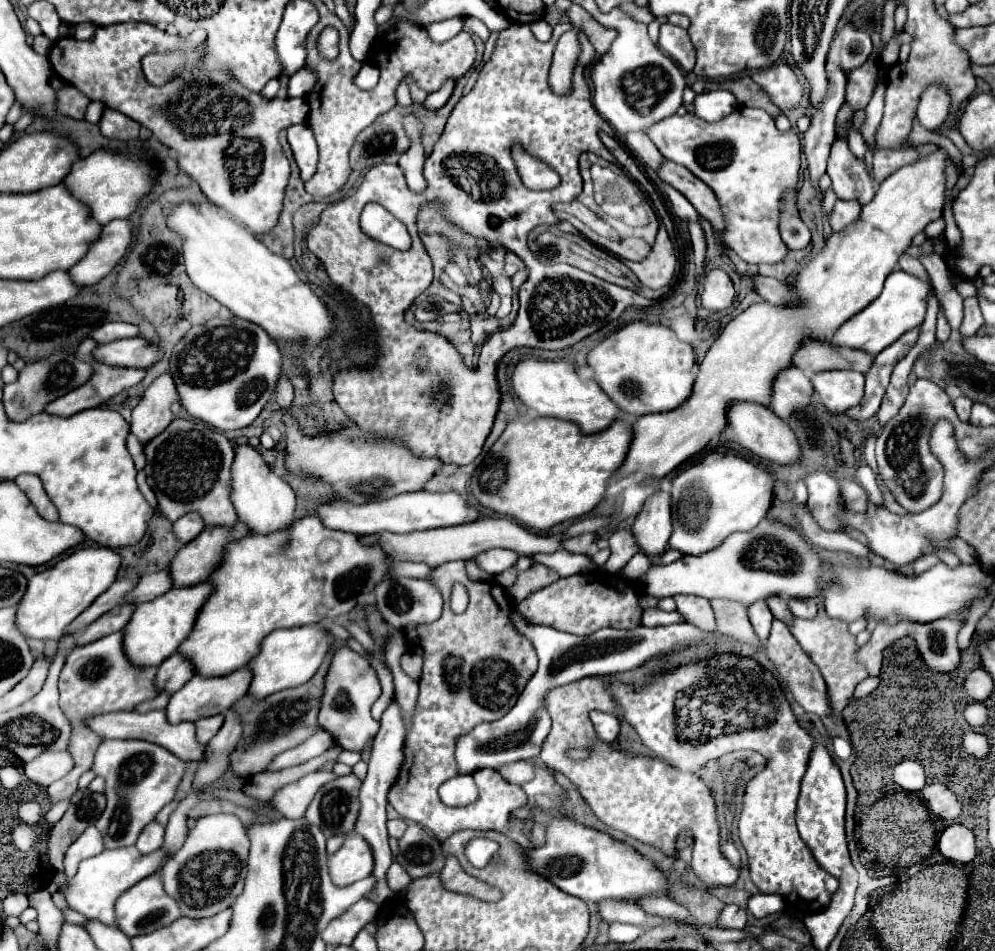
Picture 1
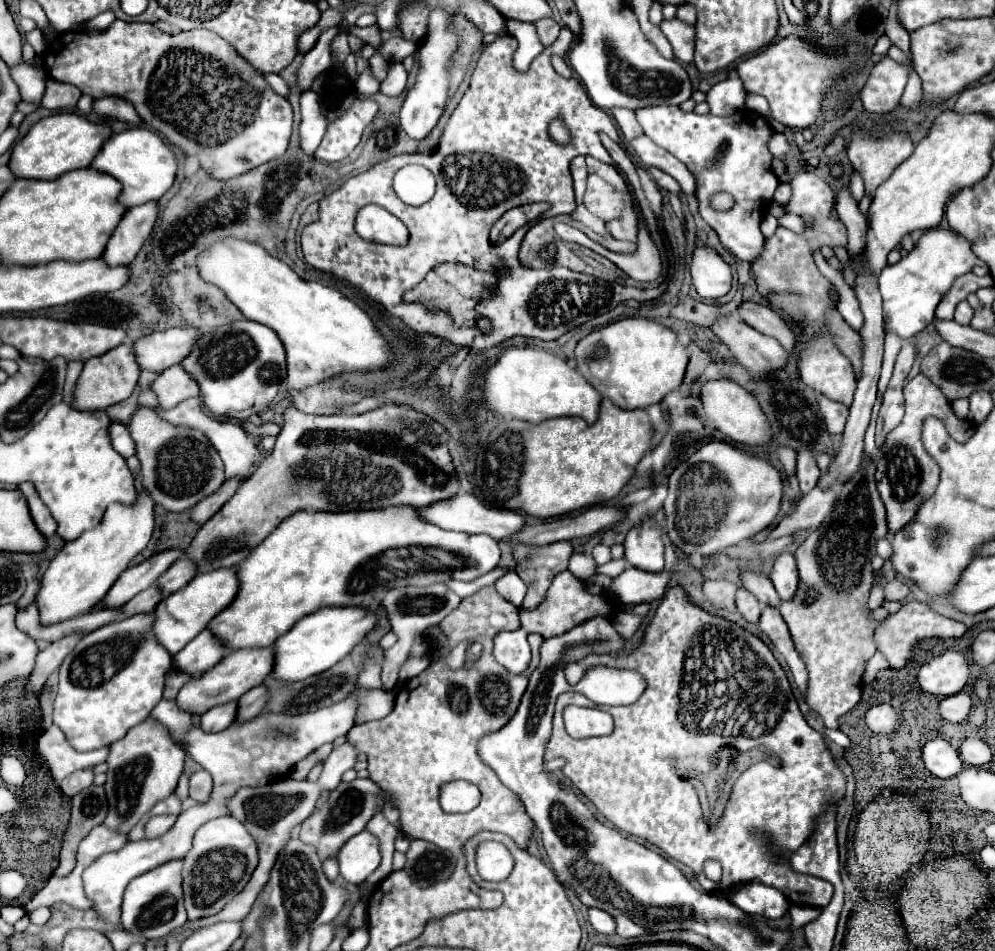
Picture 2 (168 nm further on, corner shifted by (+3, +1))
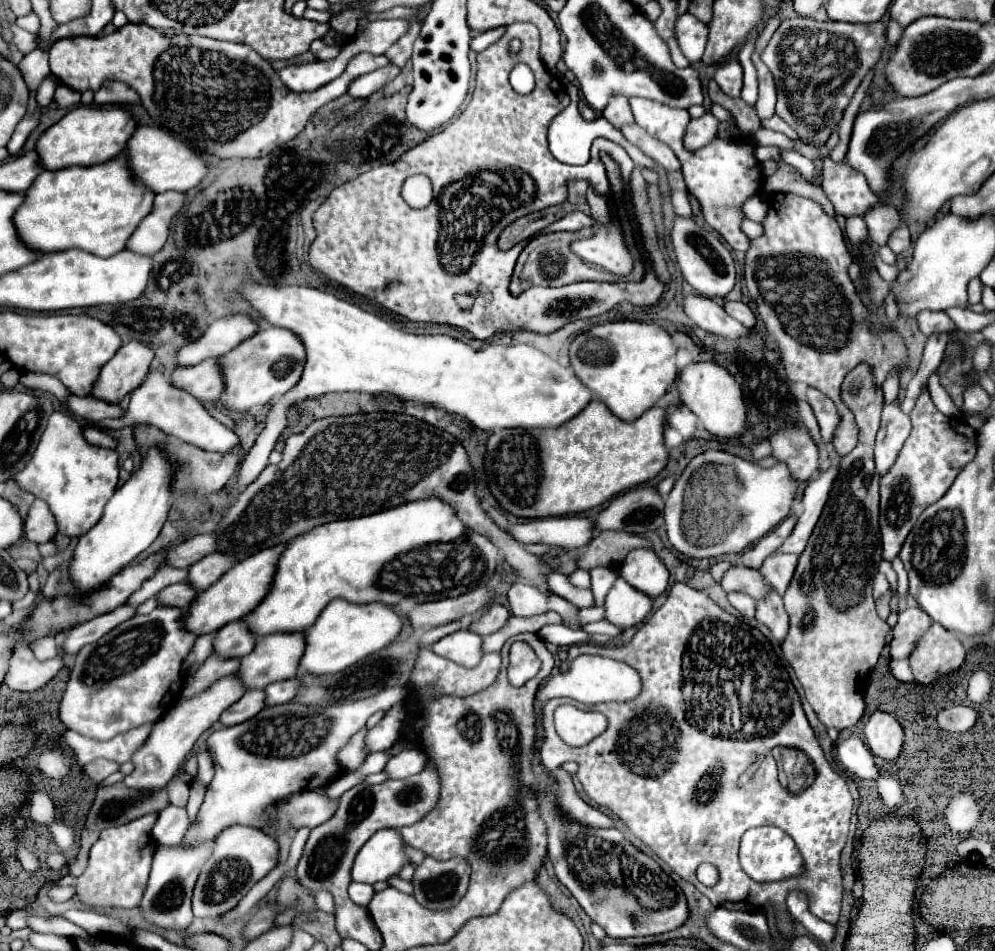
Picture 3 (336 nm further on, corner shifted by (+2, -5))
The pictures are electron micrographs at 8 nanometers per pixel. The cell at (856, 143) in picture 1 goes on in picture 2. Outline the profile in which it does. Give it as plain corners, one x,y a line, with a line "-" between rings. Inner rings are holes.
853,172
853,174
851,174
851,194
853,194
853,198
855,198
857,202
861,202
863,194
865,194
865,186
863,186
863,180
861,180
859,172

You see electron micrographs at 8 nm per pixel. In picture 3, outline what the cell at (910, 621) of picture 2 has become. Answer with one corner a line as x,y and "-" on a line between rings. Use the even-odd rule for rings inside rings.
932,622
910,654
910,668
918,682
934,684
964,662
966,650
950,630

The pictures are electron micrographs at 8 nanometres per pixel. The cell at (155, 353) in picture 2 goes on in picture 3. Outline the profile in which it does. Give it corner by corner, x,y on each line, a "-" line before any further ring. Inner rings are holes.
232,314
218,320
212,320
206,328
206,332
194,340
178,348
176,352
176,366
194,366
200,364
206,358
216,358
218,354
226,354
226,350
232,350
242,342
242,338
248,338
256,332
256,324
250,316

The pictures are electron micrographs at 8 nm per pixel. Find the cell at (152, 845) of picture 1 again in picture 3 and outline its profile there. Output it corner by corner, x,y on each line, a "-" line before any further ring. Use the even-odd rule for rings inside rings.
166,806
158,814
158,820
156,820
154,828
152,828
152,838
156,840
156,844
176,846
184,838
188,826
190,826
190,820
188,820
186,808

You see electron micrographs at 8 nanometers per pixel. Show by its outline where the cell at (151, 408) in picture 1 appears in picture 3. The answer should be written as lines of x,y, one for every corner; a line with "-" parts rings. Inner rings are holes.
214,358
200,362
198,366
176,368
168,380
172,386
186,390
200,402
216,402
222,394
222,380
218,378

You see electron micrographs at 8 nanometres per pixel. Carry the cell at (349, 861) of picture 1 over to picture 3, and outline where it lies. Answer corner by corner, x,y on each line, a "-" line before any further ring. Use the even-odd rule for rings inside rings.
378,830
356,854
352,866
352,880
374,884
386,880
390,874
398,874
408,862
402,852
404,840
396,830

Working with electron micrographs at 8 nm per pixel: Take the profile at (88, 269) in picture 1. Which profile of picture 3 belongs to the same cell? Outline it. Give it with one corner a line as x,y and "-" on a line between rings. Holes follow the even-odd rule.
182,192
156,194
152,212
138,224
134,234
128,238
126,250
142,256
156,254
164,246
168,238
168,222
182,208
182,202
184,202

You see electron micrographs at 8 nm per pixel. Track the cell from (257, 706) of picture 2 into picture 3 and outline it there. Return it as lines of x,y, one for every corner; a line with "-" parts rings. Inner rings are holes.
282,680
282,682
274,682
270,686
264,688
266,694
266,706
278,706
278,704
286,704
294,698
298,688
298,680

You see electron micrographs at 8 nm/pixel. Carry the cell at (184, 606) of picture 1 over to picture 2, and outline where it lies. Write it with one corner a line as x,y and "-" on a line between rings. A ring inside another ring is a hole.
237,566
221,568
221,570
205,572
205,574
201,572
185,588
165,596
159,602
159,606
155,608
157,620
153,628
155,628
157,640
171,652
171,656
183,650
193,640
193,636
205,630
205,624
209,624
209,620
213,620
213,616
221,612
221,608
227,608
233,602
233,596
237,596
237,584
239,584

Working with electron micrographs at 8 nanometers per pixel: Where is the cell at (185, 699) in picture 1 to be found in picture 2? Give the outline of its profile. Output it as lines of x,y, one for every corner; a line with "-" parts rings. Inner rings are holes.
273,646
269,648
245,648
241,652
227,652
225,658
205,672
201,678
191,678
179,692
177,704
191,714
205,714
215,704
227,704
239,700
247,690
263,684
263,680
273,672

